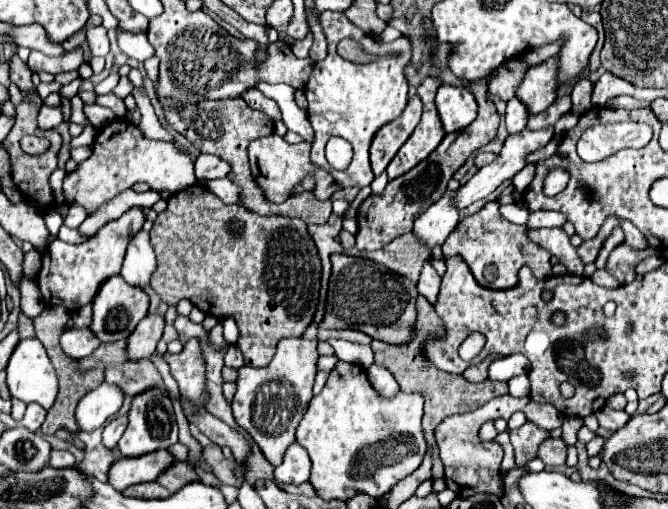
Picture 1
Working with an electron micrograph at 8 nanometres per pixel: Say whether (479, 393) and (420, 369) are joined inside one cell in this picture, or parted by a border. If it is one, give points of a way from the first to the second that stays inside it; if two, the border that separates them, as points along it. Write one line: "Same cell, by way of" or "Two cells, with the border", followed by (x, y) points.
Same cell, by way of (445, 398)

